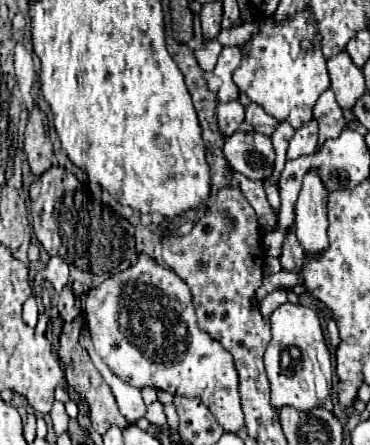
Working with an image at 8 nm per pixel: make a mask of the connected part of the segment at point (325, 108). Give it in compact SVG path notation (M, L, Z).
M326 90L318 98L314 106L314 118L320 122L320 144L324 144L328 138L336 138L344 130L346 120L332 90Z

